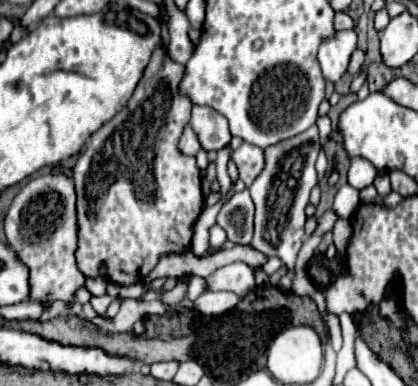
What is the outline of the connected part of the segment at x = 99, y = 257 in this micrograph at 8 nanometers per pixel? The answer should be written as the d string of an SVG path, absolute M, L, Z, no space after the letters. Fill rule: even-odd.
M160 47L152 53L142 79L124 105L110 121L106 121L86 143L84 153L74 165L74 183L78 195L78 269L84 275L102 273L108 281L118 285L132 285L144 281L158 259L166 253L184 253L192 243L192 227L202 211L200 169L194 157L184 157L178 149L178 139L190 121L192 103L176 97L176 81L180 81L184 65L168 61Z

